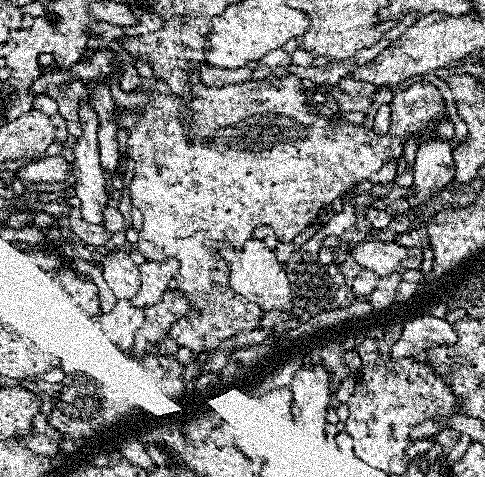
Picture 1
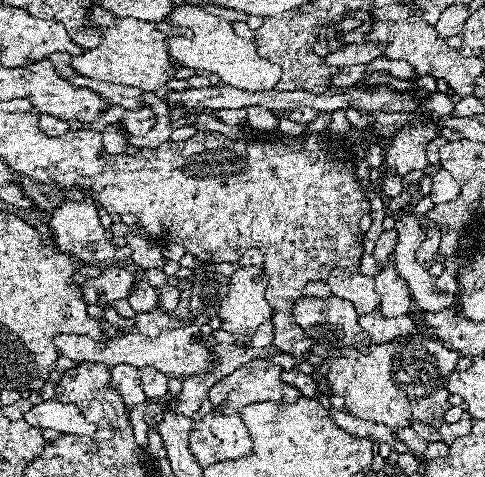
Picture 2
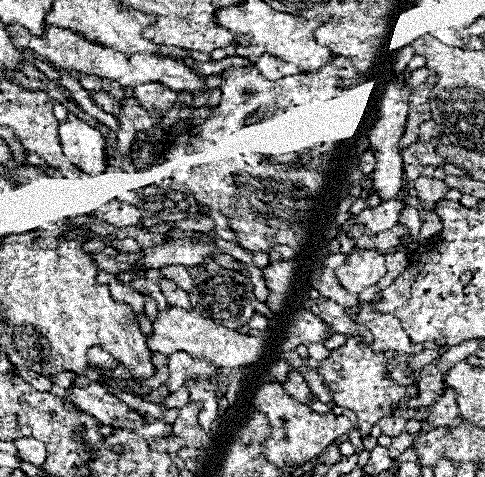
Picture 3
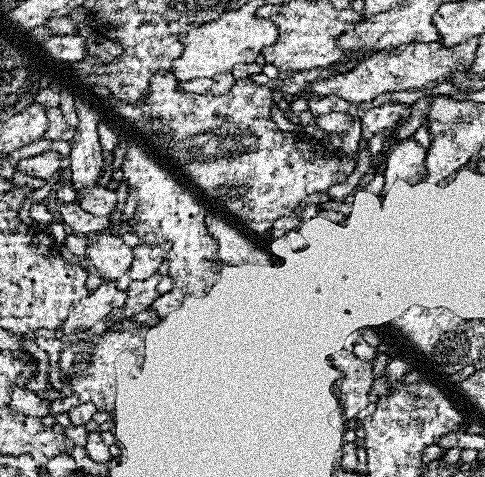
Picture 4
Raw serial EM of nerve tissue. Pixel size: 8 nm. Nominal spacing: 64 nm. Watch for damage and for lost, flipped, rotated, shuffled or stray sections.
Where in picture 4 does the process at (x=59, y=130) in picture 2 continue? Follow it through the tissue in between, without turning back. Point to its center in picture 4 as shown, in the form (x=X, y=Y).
(x=459, y=129)

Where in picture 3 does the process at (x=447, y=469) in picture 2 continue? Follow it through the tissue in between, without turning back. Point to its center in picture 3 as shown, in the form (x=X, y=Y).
(x=469, y=443)

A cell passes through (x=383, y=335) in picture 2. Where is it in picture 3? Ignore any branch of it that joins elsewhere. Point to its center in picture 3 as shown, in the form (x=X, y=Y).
(x=386, y=331)

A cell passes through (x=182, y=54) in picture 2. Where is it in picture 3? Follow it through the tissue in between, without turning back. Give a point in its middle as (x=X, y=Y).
(x=289, y=38)

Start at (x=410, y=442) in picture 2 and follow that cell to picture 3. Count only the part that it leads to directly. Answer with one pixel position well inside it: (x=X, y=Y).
(x=389, y=426)

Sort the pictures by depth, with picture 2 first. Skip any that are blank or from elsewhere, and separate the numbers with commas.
2, 1, 4, 3

